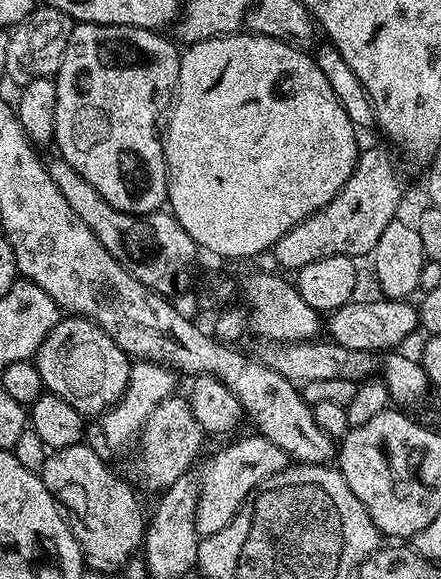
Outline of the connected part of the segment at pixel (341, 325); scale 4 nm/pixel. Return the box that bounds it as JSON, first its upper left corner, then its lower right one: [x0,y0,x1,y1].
[326,297,420,353]

